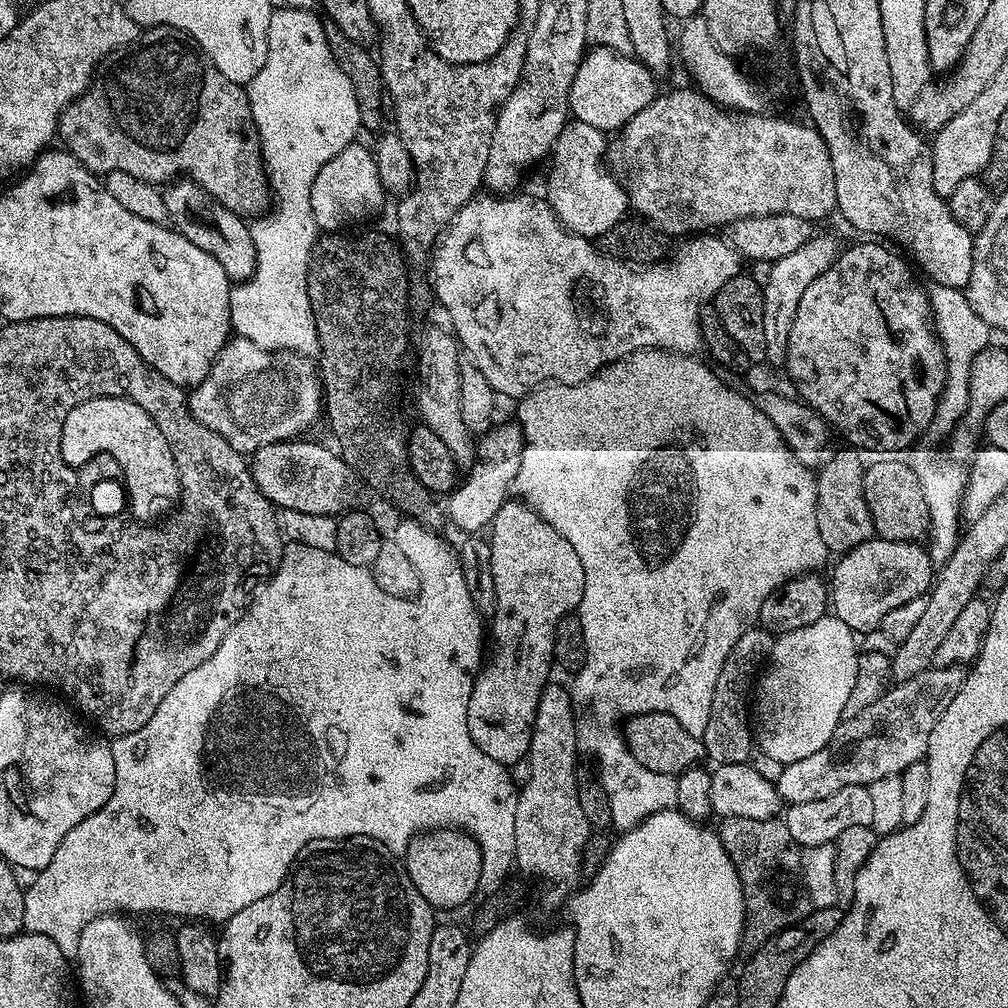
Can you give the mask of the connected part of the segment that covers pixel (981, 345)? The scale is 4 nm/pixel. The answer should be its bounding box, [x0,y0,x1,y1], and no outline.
[929,285,992,435]

